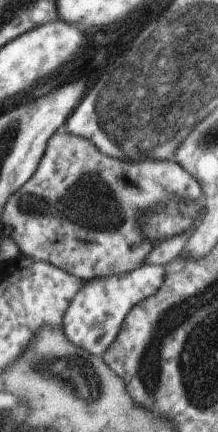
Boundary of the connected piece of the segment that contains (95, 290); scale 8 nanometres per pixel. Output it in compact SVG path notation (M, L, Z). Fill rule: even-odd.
M140 266L122 275L95 277L94 279L87 280L84 287L75 292L74 298L72 298L70 306L68 306L66 314L64 314L63 333L78 348L91 352L95 357L102 357L103 352L114 340L123 316L132 308L133 304L155 293L162 282L162 277L163 266Z

